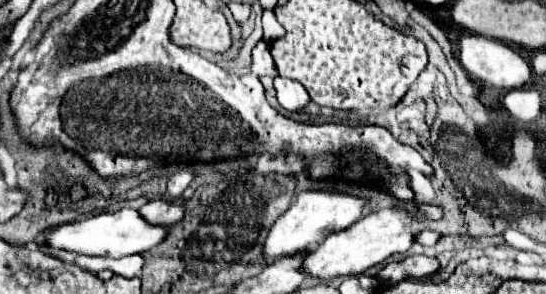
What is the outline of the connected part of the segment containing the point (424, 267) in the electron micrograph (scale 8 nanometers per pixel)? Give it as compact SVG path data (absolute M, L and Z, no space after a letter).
M413 255L397 265L401 277L427 277L437 269L439 269L439 259L427 255Z

